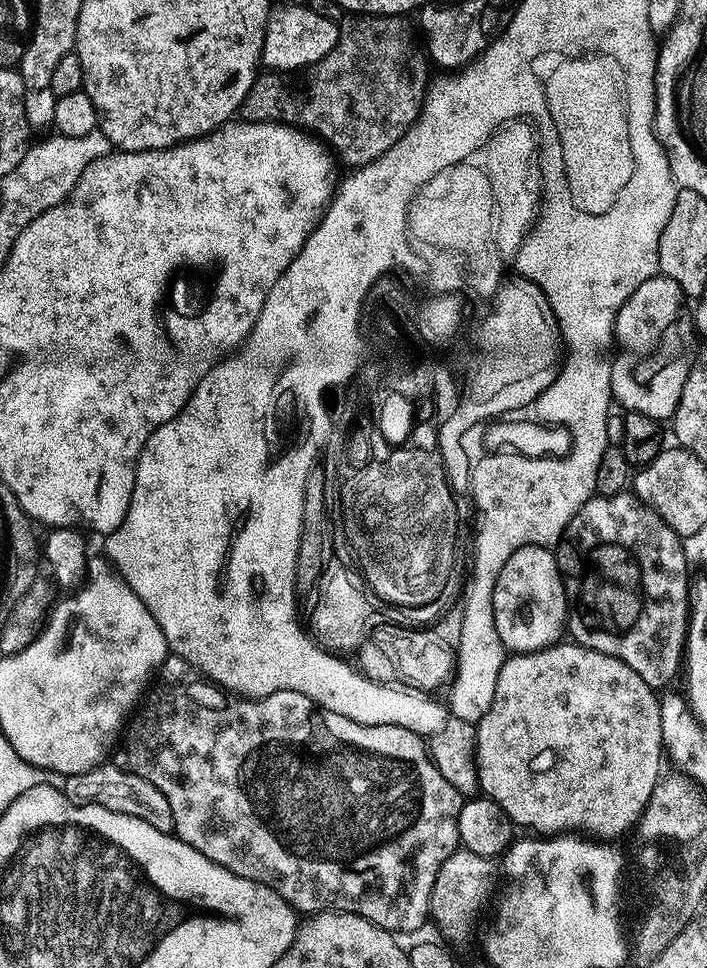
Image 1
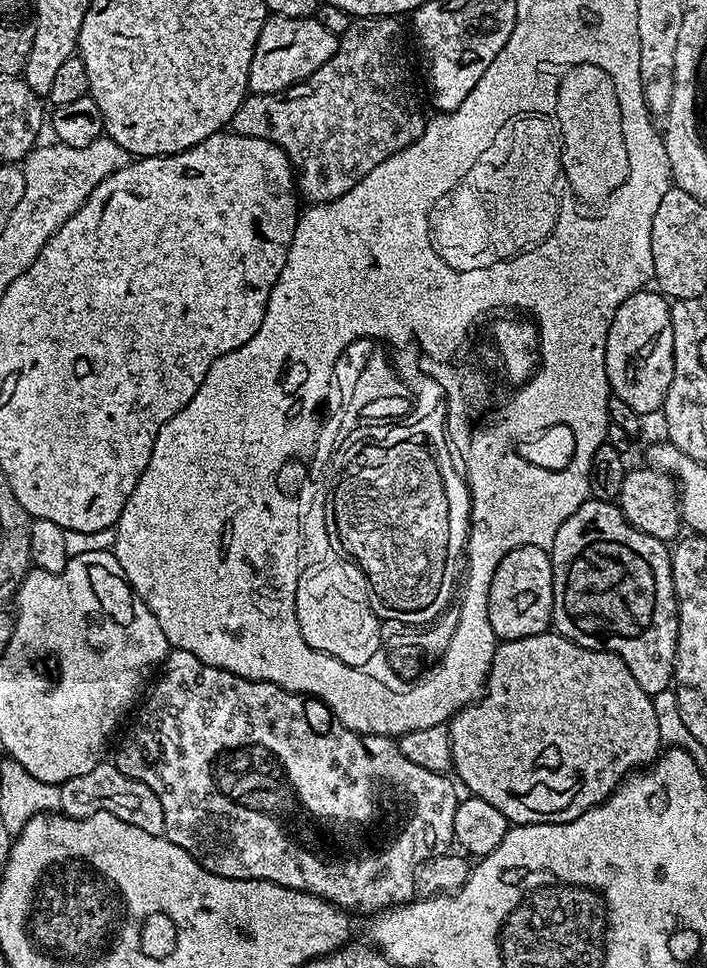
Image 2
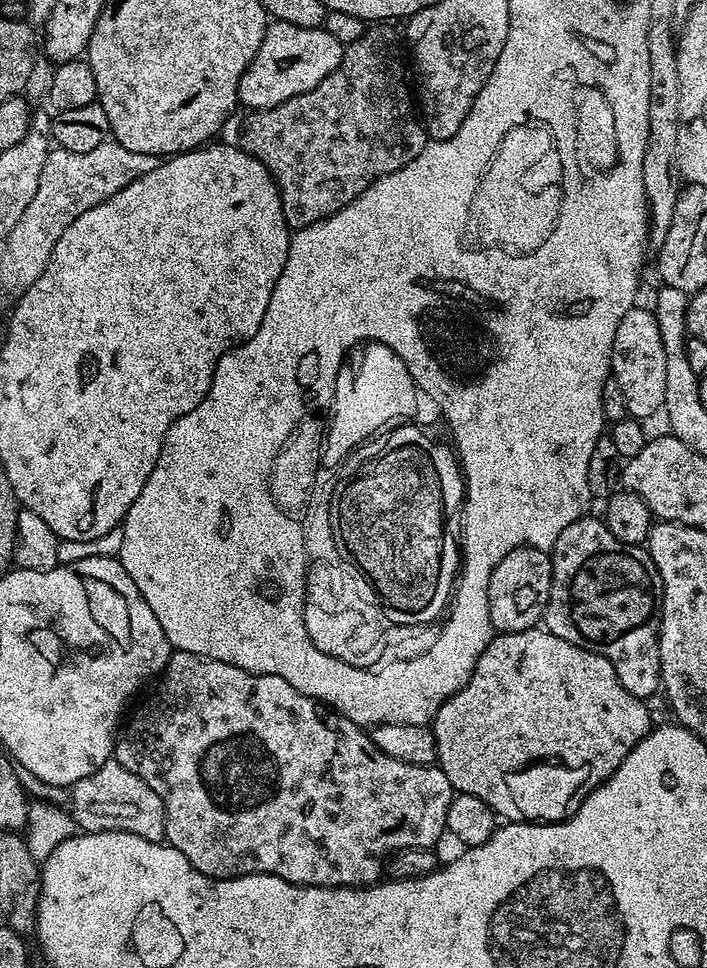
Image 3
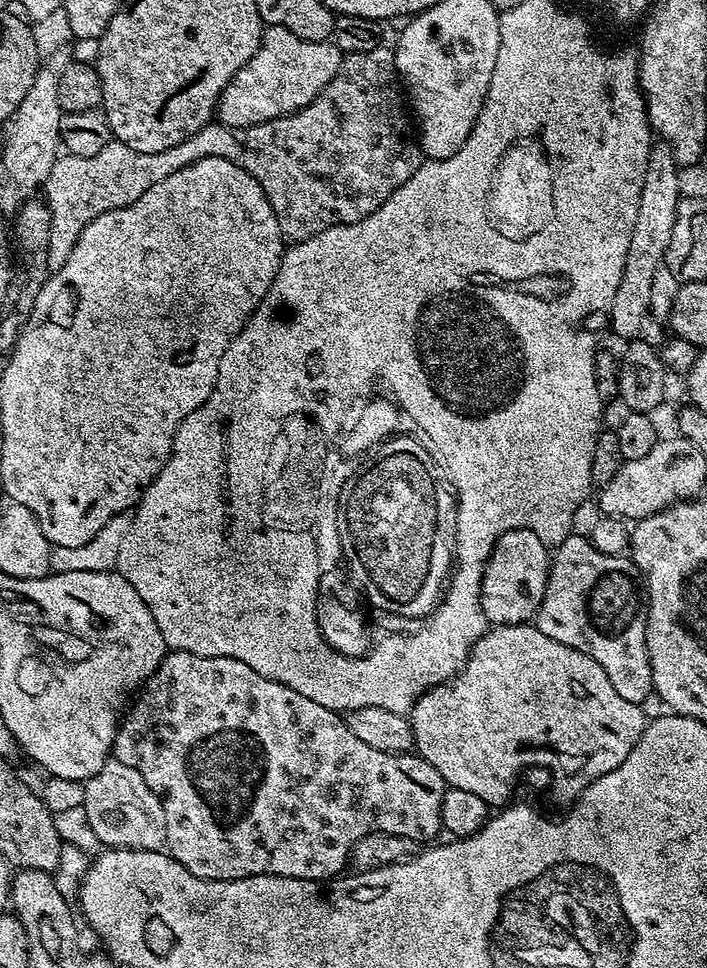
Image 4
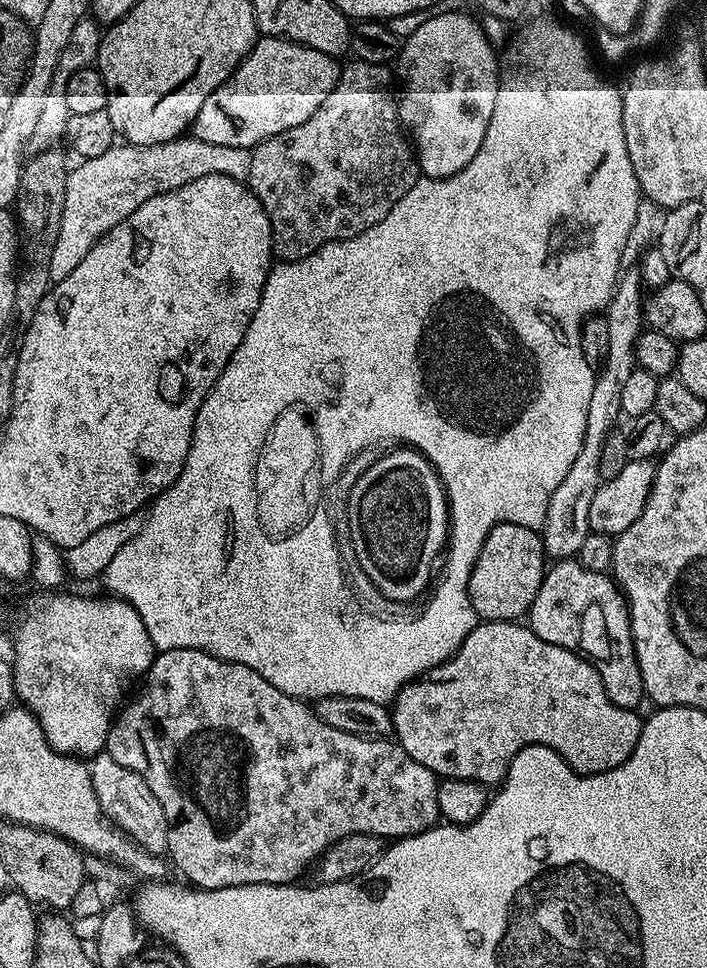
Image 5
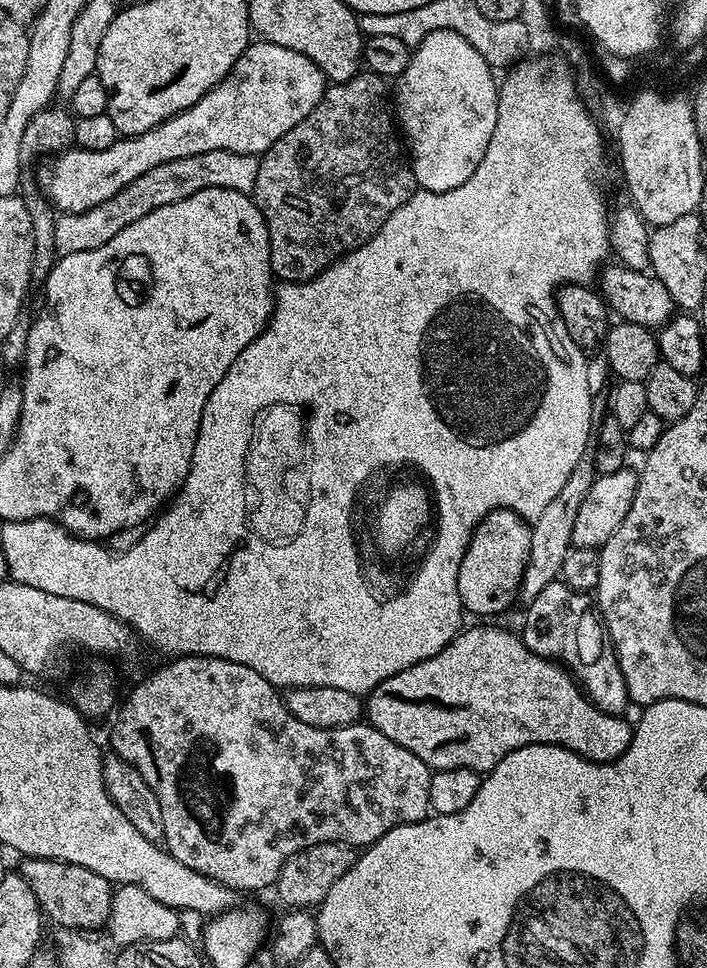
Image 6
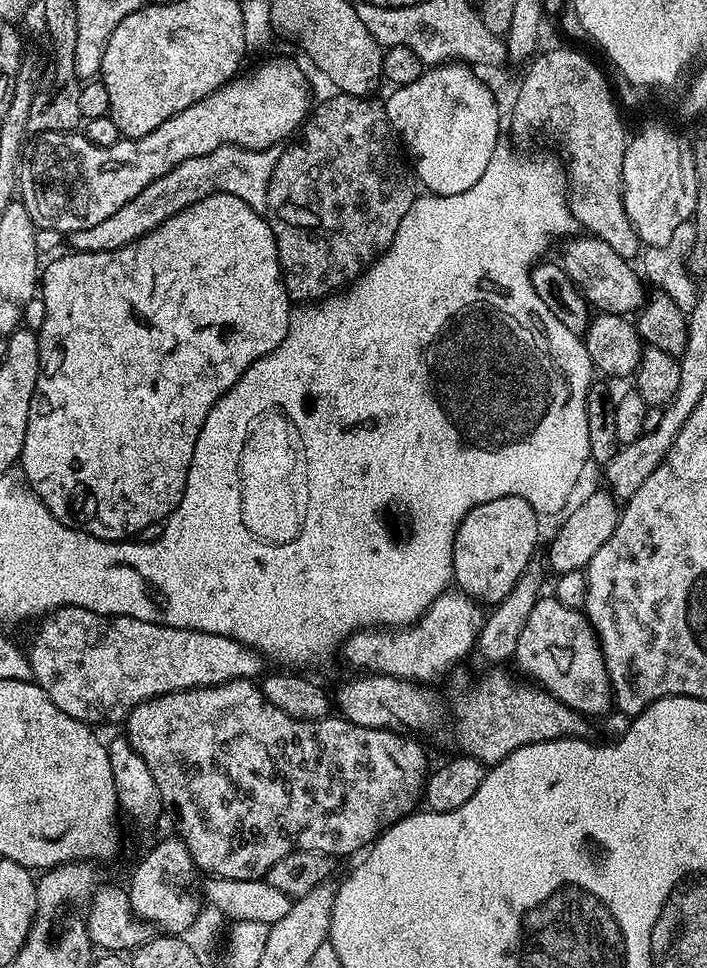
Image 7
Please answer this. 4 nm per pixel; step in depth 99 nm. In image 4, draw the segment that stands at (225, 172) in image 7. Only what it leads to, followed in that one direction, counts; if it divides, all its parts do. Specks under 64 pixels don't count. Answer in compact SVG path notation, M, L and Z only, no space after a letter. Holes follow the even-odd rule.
M213 122L198 130L198 134L186 138L186 142L178 142L178 146L158 154L142 154L130 150L130 146L125 144L110 142L93 156L61 155L54 162L42 189L42 199L52 219L48 234L51 267L57 269L64 264L82 230L98 214L130 206L130 202L150 190L154 182L162 182L162 178L168 178L174 170L190 166L190 162L198 162L202 158L239 161L241 147L241 137L233 129Z

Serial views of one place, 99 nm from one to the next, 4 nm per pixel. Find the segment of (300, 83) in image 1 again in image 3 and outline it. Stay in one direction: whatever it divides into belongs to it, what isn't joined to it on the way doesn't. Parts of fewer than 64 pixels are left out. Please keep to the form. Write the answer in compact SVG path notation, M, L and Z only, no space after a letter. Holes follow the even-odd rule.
M384 22L365 27L362 38L358 38L358 42L345 47L342 62L338 62L336 69L330 74L326 74L326 78L322 78L322 82L318 82L318 86L314 86L314 90L310 90L306 94L298 94L273 108L257 108L249 111L247 113L248 117L241 122L240 140L238 139L239 147L243 148L245 152L249 152L254 158L258 158L258 162L262 162L262 166L266 166L269 174L276 179L276 185L280 188L282 214L289 229L305 228L338 210L342 210L351 200L361 196L368 189L369 183L375 180L377 176L384 176L388 172L398 170L402 166L406 166L406 162L414 162L414 158L418 158L418 154L422 154L424 147L430 143L430 137L424 131L421 117L418 112L416 116L415 110L412 109L414 96L413 93L412 96L408 93L408 80L404 77L404 60L400 57L402 40L401 37L400 40L396 37L396 32L392 28L395 27Z

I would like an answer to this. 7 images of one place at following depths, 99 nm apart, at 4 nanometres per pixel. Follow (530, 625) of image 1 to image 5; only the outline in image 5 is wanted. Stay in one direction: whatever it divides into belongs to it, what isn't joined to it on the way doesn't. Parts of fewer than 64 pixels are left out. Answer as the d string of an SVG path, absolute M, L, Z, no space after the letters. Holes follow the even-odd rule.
M517 524L494 526L482 542L478 562L474 562L468 583L468 597L477 617L481 621L519 621L531 609L544 581L545 571L544 541L537 529Z

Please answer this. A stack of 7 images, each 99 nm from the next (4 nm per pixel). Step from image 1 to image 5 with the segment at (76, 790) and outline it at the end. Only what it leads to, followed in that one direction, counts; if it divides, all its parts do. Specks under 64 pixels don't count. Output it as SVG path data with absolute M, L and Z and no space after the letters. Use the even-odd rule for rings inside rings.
M105 750L94 755L89 768L94 782L94 792L98 797L99 808L125 836L128 836L140 848L153 854L164 854L168 850L168 823L162 810L162 802L150 794L150 786L137 774L119 766Z

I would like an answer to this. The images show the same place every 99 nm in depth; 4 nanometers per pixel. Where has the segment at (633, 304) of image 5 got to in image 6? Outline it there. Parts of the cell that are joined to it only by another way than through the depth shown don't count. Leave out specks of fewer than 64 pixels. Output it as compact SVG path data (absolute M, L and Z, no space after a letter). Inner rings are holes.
M585 454L570 470L570 478L566 478L566 486L554 497L554 502L542 510L542 514L537 520L531 521L530 527L530 558L526 562L526 570L520 583L519 599L524 602L531 602L546 590L546 586L557 583L562 562L566 562L566 554L574 547L572 535L574 534L574 521L578 518L578 509L582 507L582 501L586 499L586 494L590 486L595 482L598 473L596 463L593 462L591 455Z

